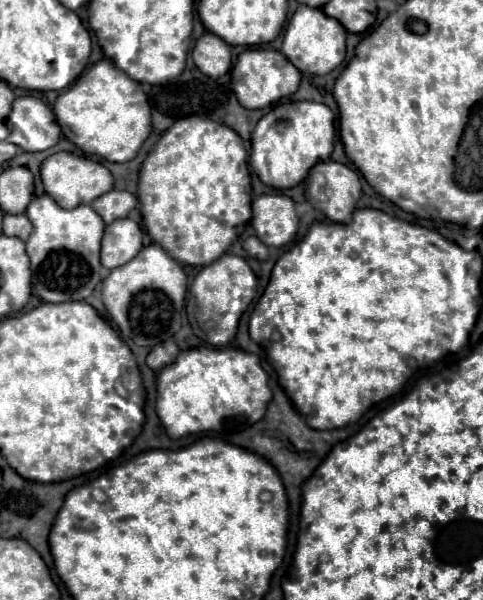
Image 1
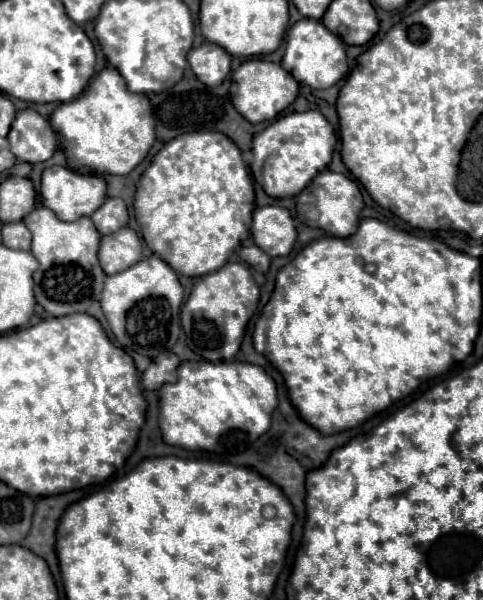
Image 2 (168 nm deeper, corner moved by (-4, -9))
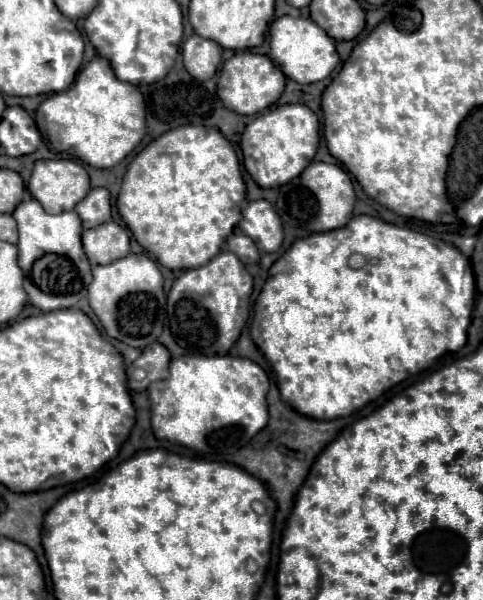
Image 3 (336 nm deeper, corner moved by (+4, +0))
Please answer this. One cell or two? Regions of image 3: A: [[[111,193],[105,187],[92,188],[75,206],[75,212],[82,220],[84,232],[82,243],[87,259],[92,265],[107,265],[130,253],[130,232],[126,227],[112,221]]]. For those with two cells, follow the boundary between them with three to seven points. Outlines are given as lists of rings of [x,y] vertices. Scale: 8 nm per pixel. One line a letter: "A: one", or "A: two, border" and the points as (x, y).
A: two, border (111, 221), (105, 221), (84, 229)

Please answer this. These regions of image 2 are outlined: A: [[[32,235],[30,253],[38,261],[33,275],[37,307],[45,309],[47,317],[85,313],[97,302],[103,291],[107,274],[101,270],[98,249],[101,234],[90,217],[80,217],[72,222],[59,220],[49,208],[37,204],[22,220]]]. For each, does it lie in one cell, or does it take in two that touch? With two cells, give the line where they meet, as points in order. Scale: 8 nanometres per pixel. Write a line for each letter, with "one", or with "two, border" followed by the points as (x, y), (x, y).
A: one

